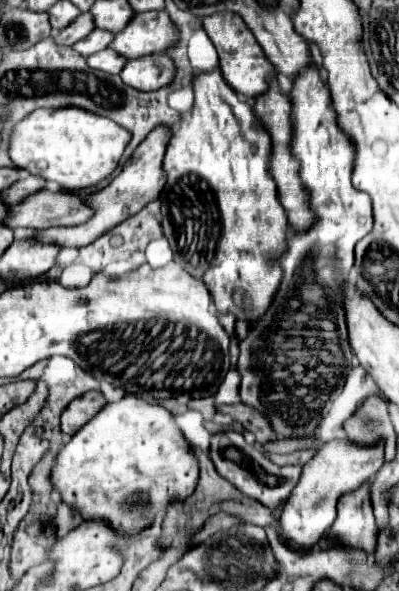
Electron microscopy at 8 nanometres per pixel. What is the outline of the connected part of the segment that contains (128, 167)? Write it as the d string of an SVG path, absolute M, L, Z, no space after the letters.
M157 126L157 130L151 130L149 136L139 144L139 148L133 152L133 156L129 158L129 162L125 164L125 168L99 192L85 196L87 204L95 210L93 218L81 226L73 226L73 228L47 228L47 230L39 230L33 232L33 238L41 240L41 242L57 242L61 246L87 246L91 244L95 238L99 238L101 234L105 234L107 230L111 230L113 226L117 226L119 222L127 220L129 216L137 214L139 210L143 210L149 202L157 200L163 186L165 186L165 170L163 170L163 156L165 156L165 146L169 142L169 132L165 130L165 126Z

